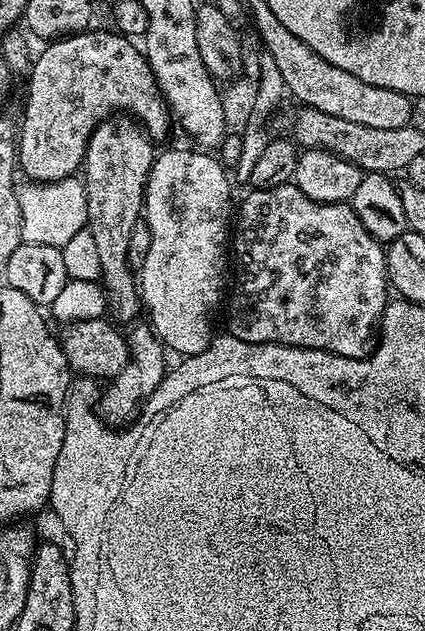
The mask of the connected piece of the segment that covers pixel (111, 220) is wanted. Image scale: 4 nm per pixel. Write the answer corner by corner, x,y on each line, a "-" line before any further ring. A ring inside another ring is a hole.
116,114
108,117
94,129
93,135
87,141
86,155
84,157
83,182
86,187
88,230
95,244
100,263
100,278
106,294
115,296
115,309
119,317
126,323
136,320
141,313
141,298
138,294
138,282
135,271
128,263
130,236
133,227
141,219
145,205
146,185
148,175
151,173
152,163
155,158
154,142
146,134
146,130
135,119
126,114

